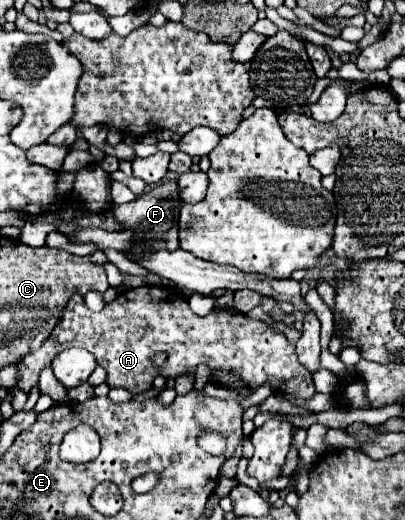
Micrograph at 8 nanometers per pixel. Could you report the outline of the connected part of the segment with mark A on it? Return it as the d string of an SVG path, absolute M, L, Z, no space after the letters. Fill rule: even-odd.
M159 286L123 290L119 298L107 304L101 312L91 312L85 306L83 296L75 294L67 302L61 322L57 322L45 344L17 364L19 388L29 392L39 382L39 372L51 366L55 354L73 346L85 348L95 356L97 364L107 370L109 388L125 388L131 394L149 390L155 376L175 378L183 372L195 374L197 364L207 364L211 370L235 370L251 390L269 382L273 392L295 394L301 398L311 398L315 394L313 378L297 362L295 346L285 334L271 330L265 322L249 320L235 310L217 308L201 318L191 312L181 296ZM159 352L165 352L167 360L161 368L155 368L151 358Z

